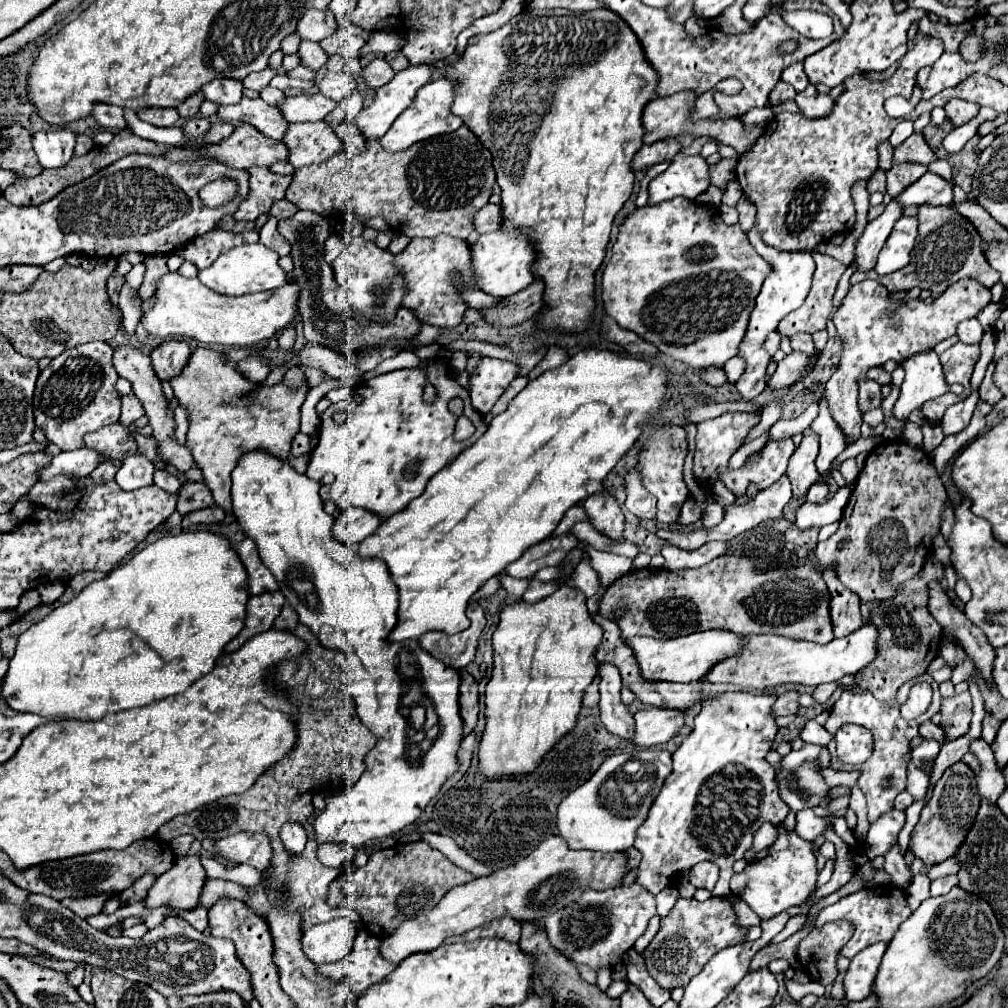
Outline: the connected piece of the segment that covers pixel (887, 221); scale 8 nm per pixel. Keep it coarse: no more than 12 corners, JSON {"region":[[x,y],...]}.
{"region":[[896,201],[866,225],[854,249],[856,271],[870,271],[894,223]]}

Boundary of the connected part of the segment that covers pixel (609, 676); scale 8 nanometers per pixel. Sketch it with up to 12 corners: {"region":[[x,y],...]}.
{"region":[[602,663],[600,719],[606,731],[630,737],[634,719],[620,699],[620,671]]}

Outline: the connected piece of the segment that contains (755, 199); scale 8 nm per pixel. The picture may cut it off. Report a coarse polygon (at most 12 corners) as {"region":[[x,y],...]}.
{"region":[[920,39],[886,81],[852,75],[830,115],[778,113],[740,155],[756,229],[810,251],[854,227],[850,187],[942,55]]}

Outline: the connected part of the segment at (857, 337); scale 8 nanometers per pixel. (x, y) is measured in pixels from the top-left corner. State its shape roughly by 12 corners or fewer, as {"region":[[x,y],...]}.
{"region":[[974,279],[896,311],[850,287],[834,313],[842,359],[826,383],[846,443],[860,439],[858,377],[952,337],[990,303]]}

